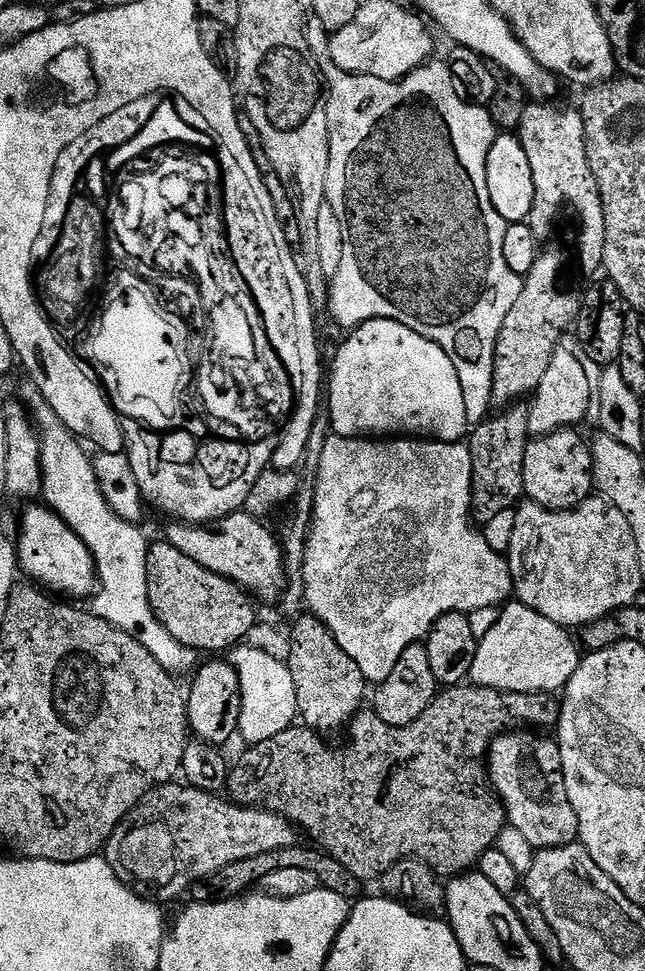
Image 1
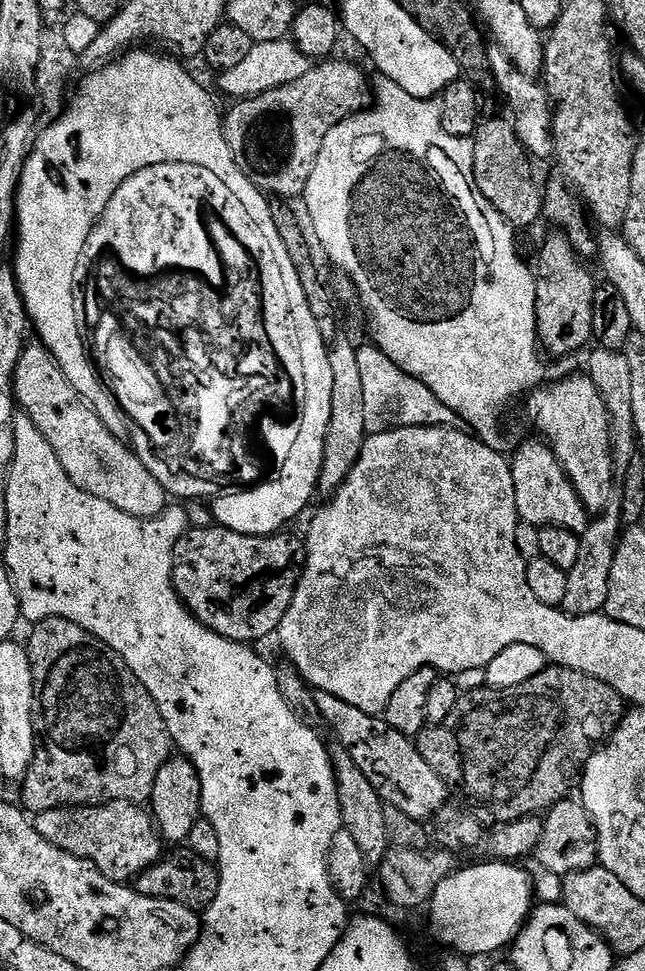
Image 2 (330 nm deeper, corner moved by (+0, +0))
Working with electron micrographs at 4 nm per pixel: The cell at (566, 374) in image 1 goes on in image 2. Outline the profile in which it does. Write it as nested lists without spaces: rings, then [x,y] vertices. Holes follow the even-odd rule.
[[[536,440],[529,444],[521,443],[510,460],[514,474],[514,498],[521,521],[538,529],[565,528],[577,534],[587,532],[590,513],[580,501],[572,479],[564,473],[560,459],[552,453],[547,443]]]

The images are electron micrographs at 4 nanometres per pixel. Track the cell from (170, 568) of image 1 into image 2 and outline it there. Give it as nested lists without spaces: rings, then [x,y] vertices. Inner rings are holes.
[[[193,527],[191,532],[179,541],[173,554],[172,582],[184,602],[184,607],[205,624],[211,632],[225,636],[227,640],[256,642],[275,633],[283,622],[288,607],[300,584],[300,575],[304,573],[304,562],[308,559],[305,541],[296,536],[273,534],[271,536],[251,536],[238,534],[229,528]]]

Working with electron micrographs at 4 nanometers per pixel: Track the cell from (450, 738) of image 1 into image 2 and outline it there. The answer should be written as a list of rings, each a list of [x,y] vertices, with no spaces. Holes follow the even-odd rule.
[[[559,666],[545,668],[542,674],[538,674],[533,680],[517,688],[483,691],[474,693],[469,700],[466,700],[466,698],[461,699],[459,707],[456,711],[449,714],[447,720],[437,723],[435,726],[425,727],[418,737],[418,747],[422,758],[426,758],[428,765],[443,778],[449,789],[456,791],[457,788],[468,799],[469,805],[467,804],[467,807],[474,810],[475,815],[483,818],[489,825],[492,823],[492,826],[512,824],[515,820],[521,820],[527,816],[547,813],[548,809],[553,804],[557,804],[559,800],[569,799],[571,792],[568,791],[571,788],[573,791],[579,785],[584,774],[584,768],[587,767],[588,760],[593,752],[597,751],[598,745],[609,735],[610,730],[615,729],[619,725],[626,712],[625,700],[613,688],[606,686],[598,678],[590,678],[581,672],[575,672],[569,668],[561,668]]]

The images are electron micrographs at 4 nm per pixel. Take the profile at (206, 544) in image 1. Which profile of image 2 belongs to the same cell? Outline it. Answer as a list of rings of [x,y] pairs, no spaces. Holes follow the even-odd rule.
[[[39,342],[29,343],[20,355],[14,381],[16,403],[22,412],[33,420],[34,426],[45,436],[46,441],[58,456],[66,474],[74,485],[86,494],[104,499],[111,506],[134,518],[153,520],[162,515],[170,504],[170,497],[158,479],[121,437],[110,434],[74,386],[62,374],[56,359]],[[125,444],[125,445],[124,445]]]

